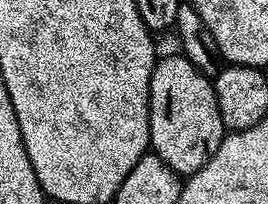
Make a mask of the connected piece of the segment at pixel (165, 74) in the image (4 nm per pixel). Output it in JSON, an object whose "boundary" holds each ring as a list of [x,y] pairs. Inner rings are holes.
{"boundary":[[[182,53],[175,54],[168,55],[165,59],[163,56],[157,62],[150,81],[148,94],[148,124],[152,130],[150,147],[157,157],[166,161],[166,165],[170,165],[170,169],[176,171],[177,175],[187,177],[202,169],[202,165],[206,165],[206,161],[214,157],[218,145],[222,145],[226,132],[222,113],[218,113],[218,97],[213,80],[207,79]]]}

